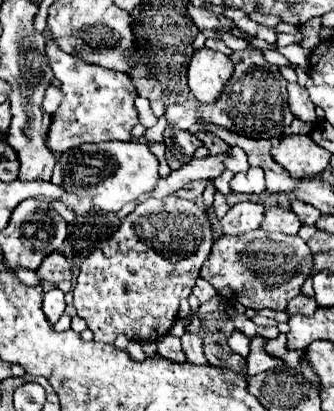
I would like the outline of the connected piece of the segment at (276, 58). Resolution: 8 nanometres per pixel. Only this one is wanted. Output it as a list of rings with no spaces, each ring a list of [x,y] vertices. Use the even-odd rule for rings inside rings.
[[[258,49],[258,51],[261,52],[265,59],[271,64],[276,64],[277,66],[290,65],[290,62],[287,60],[287,58],[283,56],[278,50]]]

